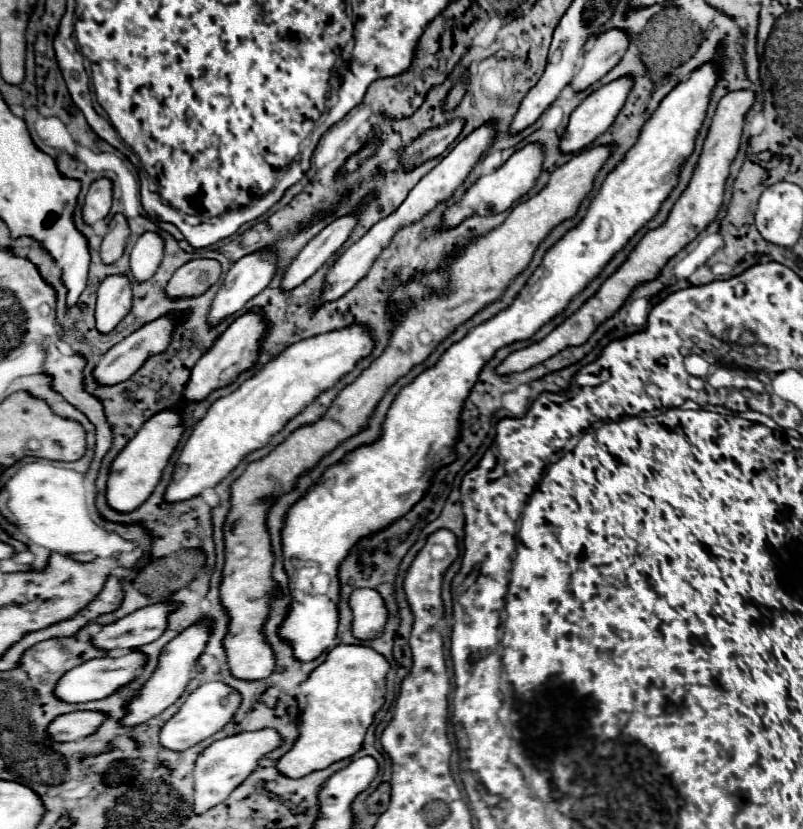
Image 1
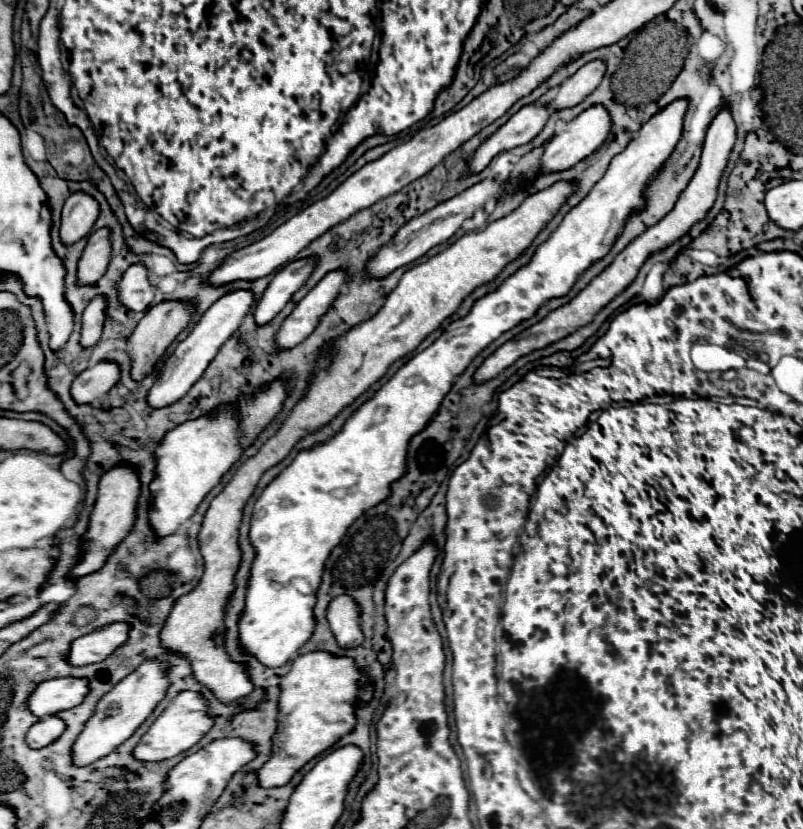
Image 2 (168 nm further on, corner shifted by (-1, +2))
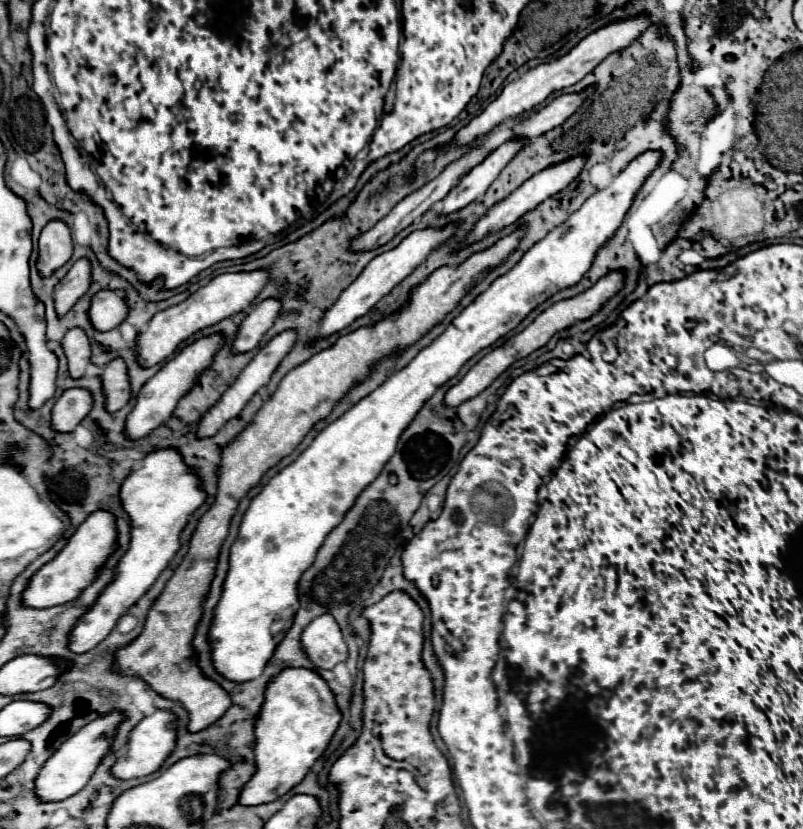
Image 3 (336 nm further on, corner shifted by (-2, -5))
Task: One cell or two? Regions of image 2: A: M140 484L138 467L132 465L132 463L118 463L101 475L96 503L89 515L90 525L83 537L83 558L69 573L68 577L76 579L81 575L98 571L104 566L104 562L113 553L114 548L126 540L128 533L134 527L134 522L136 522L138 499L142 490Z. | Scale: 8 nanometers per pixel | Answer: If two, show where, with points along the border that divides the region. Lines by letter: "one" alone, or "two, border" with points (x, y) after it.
A: one

